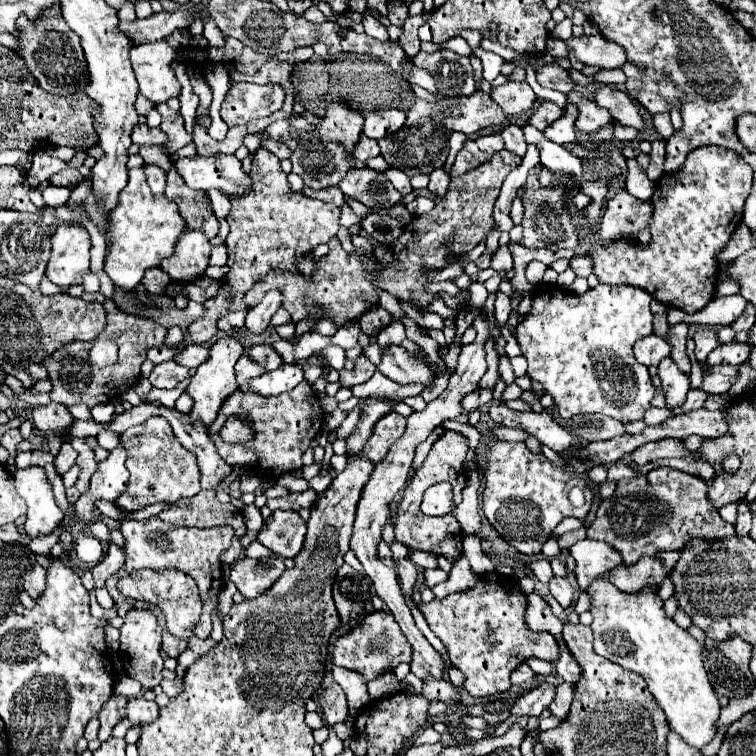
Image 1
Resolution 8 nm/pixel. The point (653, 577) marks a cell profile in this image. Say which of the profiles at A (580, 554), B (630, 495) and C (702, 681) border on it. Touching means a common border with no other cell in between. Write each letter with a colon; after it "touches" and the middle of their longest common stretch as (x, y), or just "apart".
A: touches (612, 569)
B: touches (639, 560)
C: touches (626, 591)

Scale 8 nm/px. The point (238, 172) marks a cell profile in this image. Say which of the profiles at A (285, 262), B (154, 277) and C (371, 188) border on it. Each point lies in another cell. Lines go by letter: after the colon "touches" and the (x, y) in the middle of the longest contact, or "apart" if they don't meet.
A: touches (249, 188)
B: apart
C: apart

